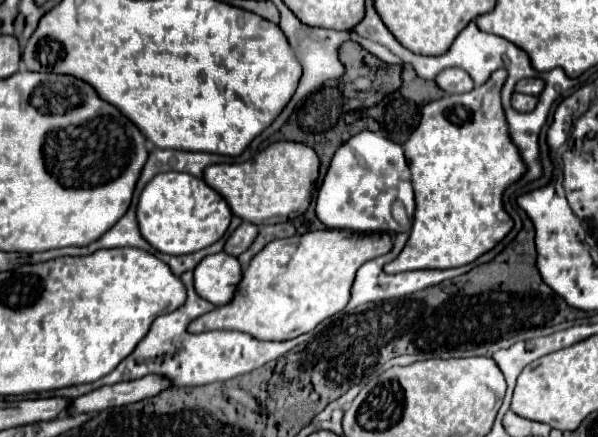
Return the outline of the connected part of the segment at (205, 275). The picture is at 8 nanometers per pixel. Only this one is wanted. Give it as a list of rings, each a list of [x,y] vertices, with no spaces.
[[[226,252],[210,254],[194,268],[194,288],[198,296],[212,302],[214,306],[222,306],[232,300],[240,278],[242,268],[238,260]]]

